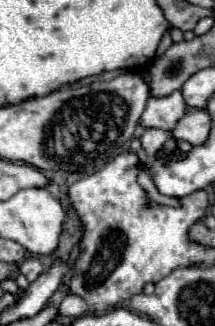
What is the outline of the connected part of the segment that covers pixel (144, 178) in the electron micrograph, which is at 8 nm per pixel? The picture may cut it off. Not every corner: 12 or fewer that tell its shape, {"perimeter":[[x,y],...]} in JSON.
{"perimeter":[[140,171],[137,180],[155,203],[179,207],[178,199],[161,195],[148,171]]}

